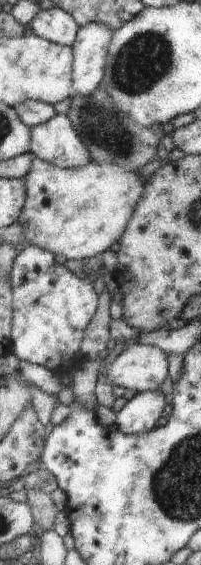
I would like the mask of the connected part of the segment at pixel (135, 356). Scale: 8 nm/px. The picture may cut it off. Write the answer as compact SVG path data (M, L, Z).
M136 341L128 349L122 351L113 361L103 365L104 375L113 386L134 389L137 393L158 389L169 374L167 354L159 347Z

